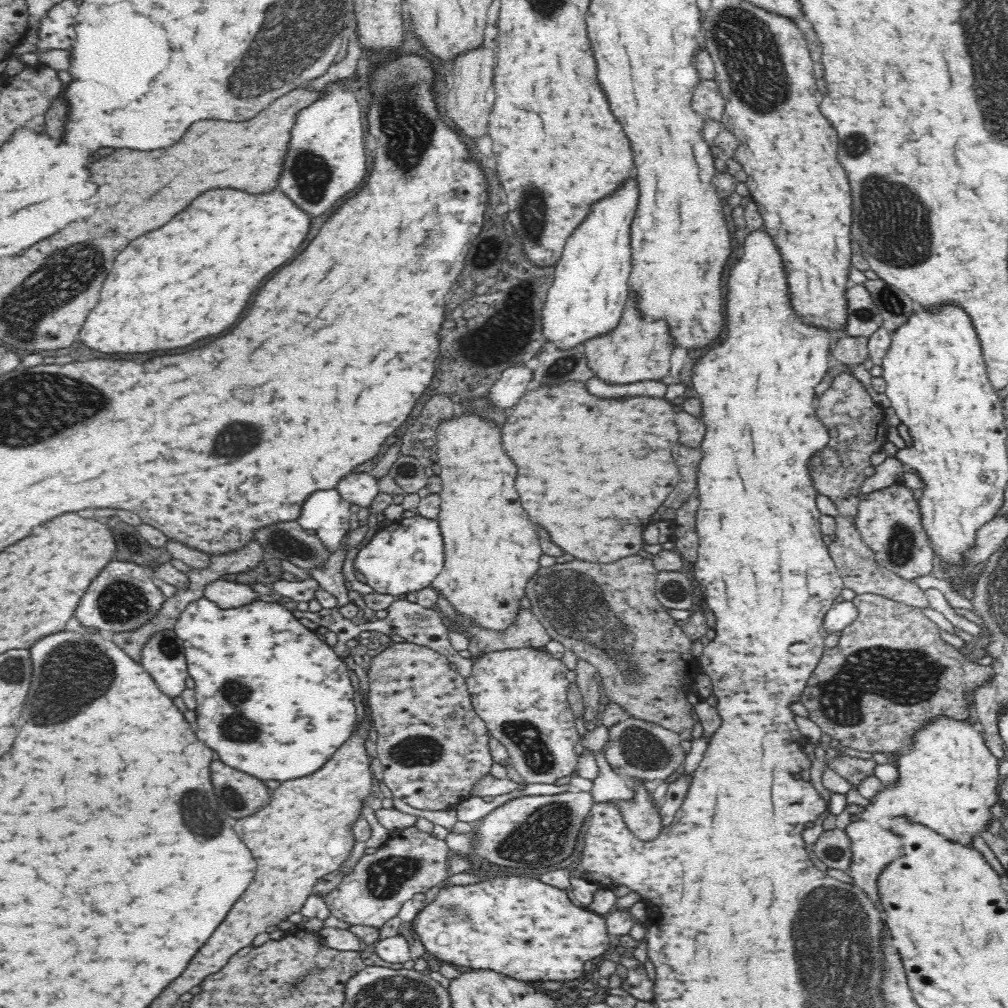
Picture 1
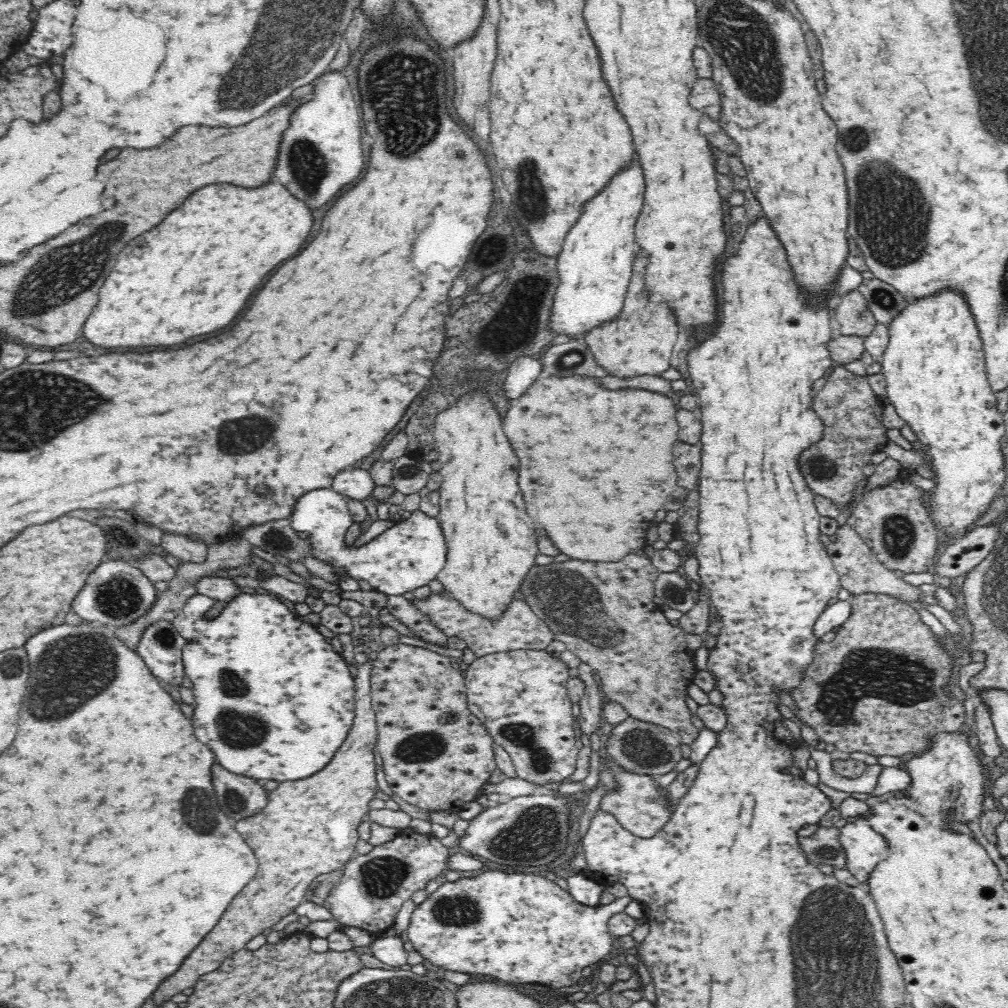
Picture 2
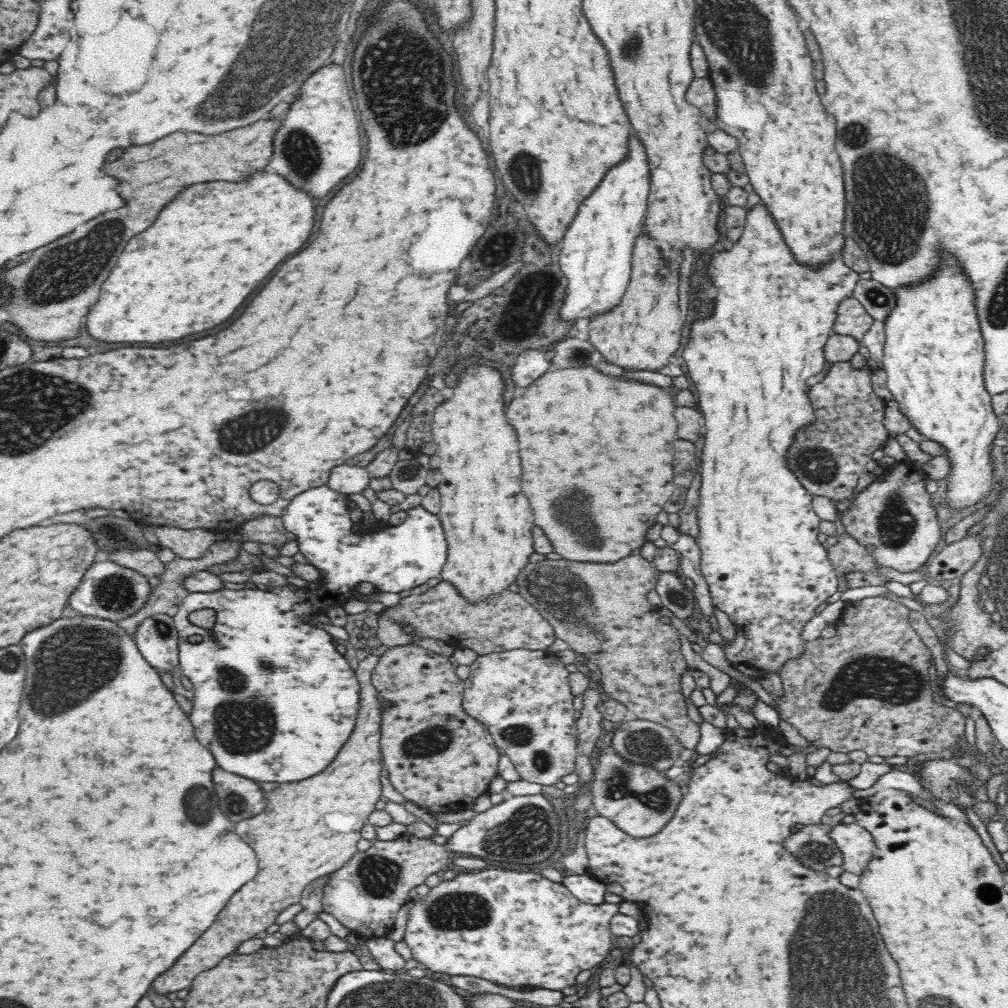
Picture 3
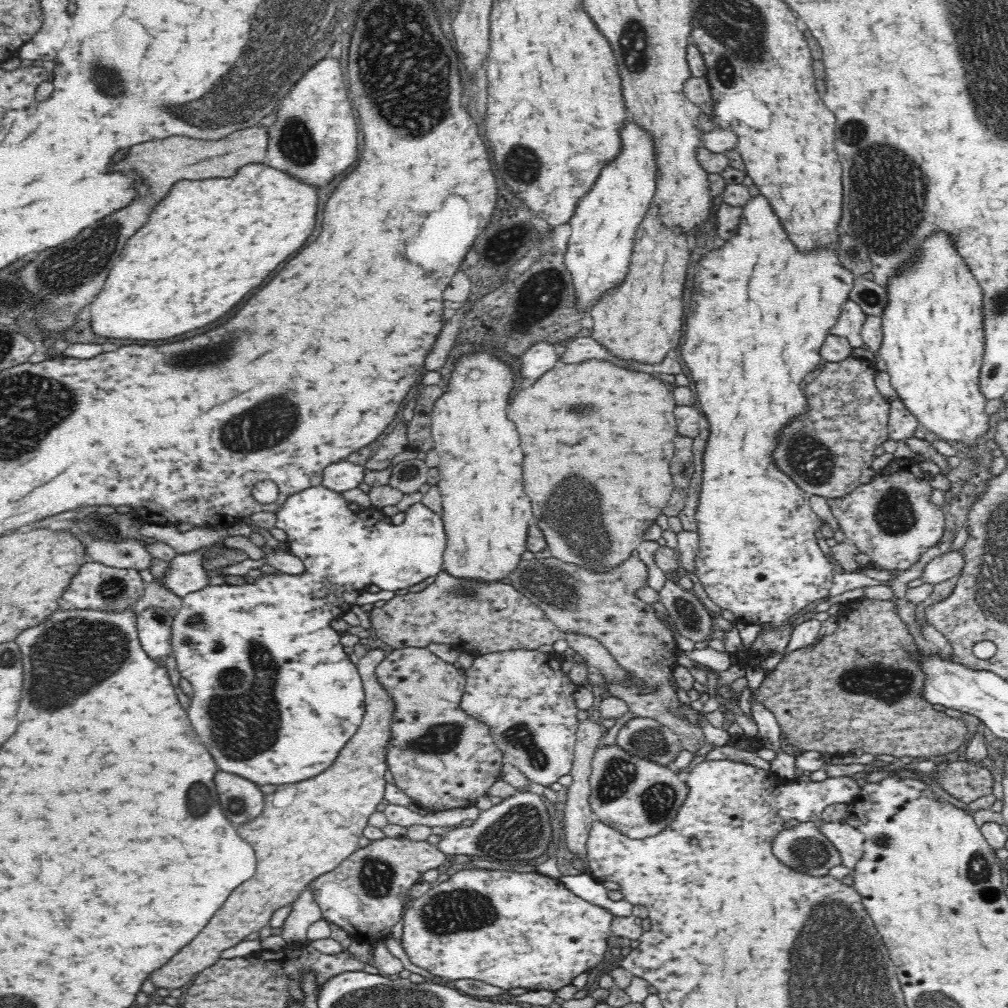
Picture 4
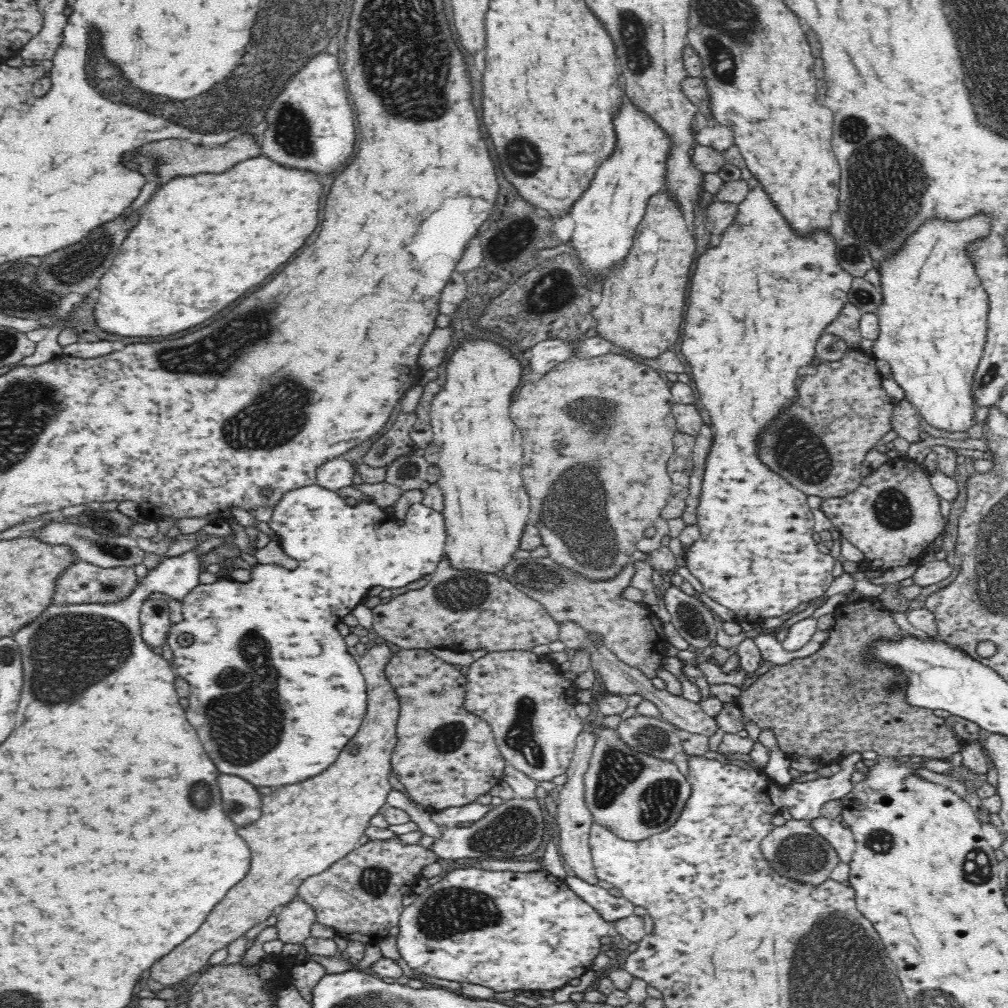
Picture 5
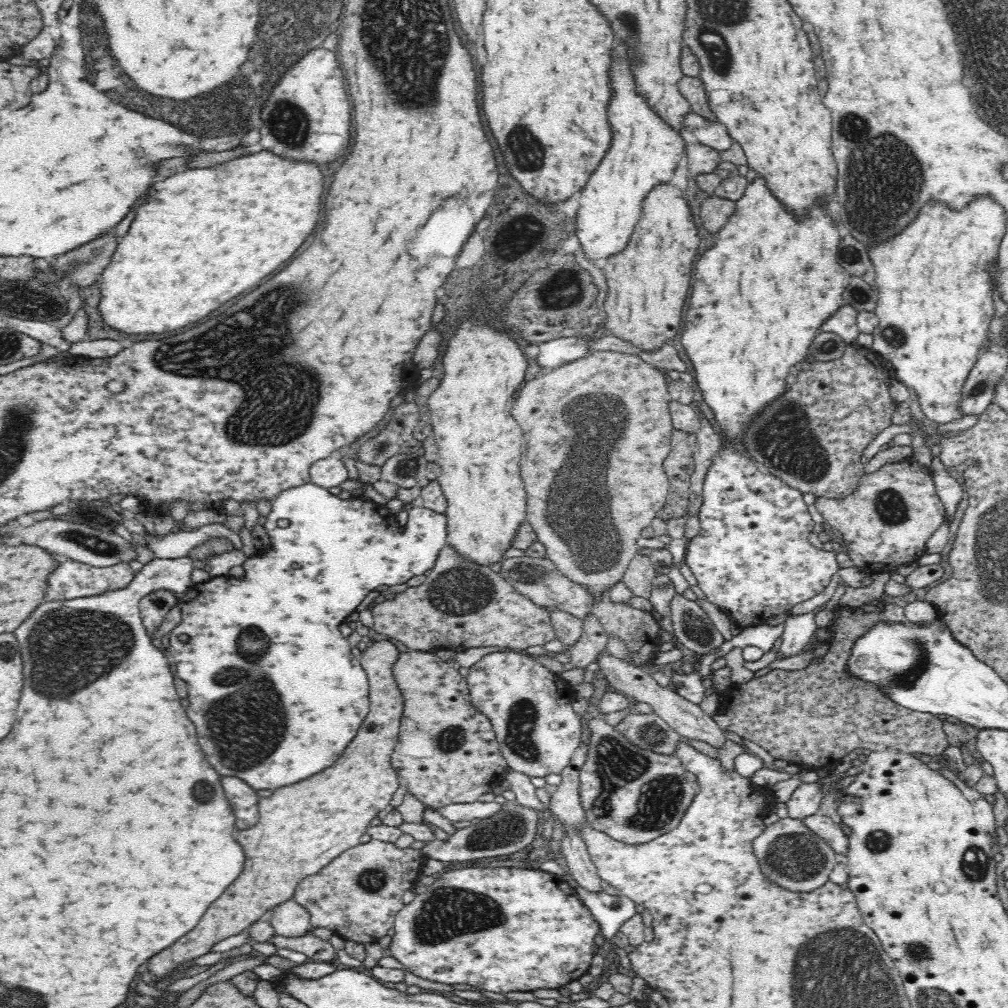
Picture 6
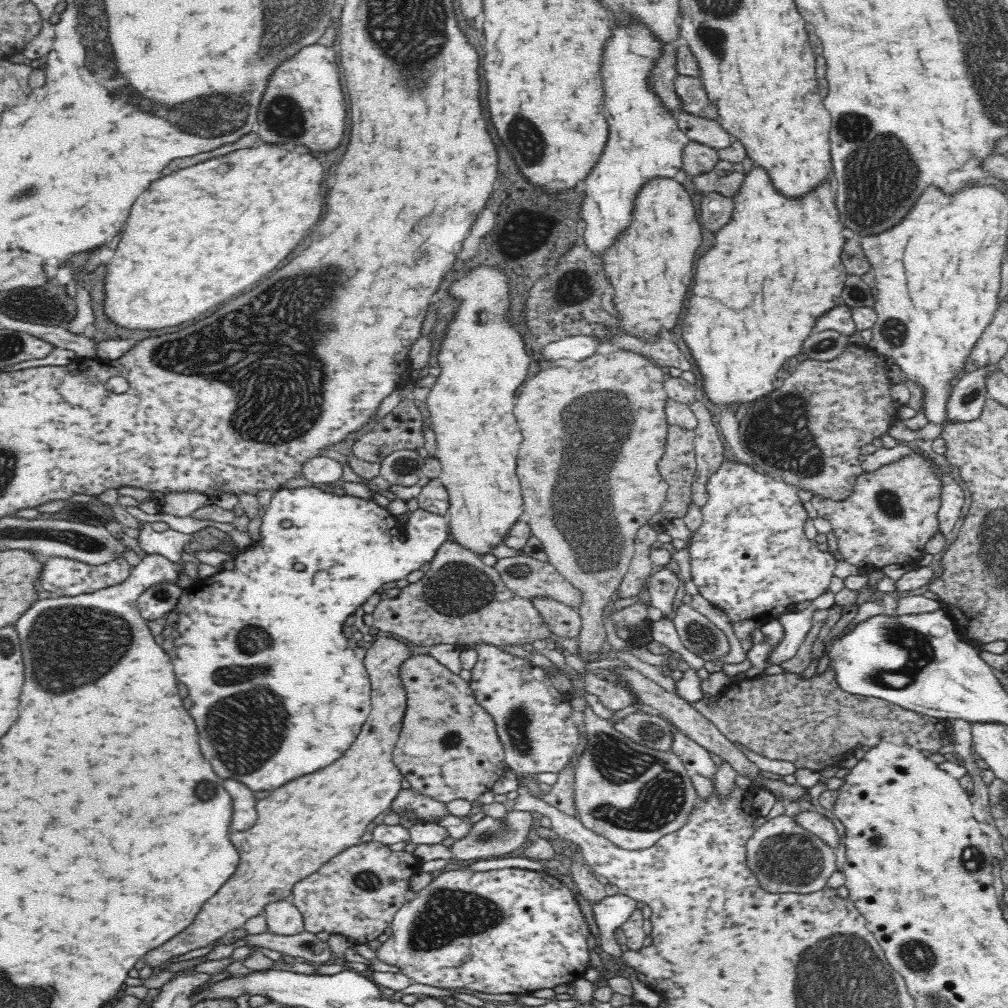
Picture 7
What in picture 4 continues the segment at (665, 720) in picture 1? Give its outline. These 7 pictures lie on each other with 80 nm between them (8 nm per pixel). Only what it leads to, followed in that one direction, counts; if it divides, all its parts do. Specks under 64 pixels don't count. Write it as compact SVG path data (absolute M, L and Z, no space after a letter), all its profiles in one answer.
M631 556L628 560L620 563L620 566L614 567L609 571L600 571L586 569L575 564L562 562L554 557L531 560L520 560L514 570L510 570L508 577L510 584L517 588L524 596L527 596L534 604L537 604L548 616L552 623L564 632L581 632L588 637L599 640L608 652L617 660L622 668L625 668L631 676L637 676L643 680L643 688L652 688L656 684L656 692L650 692L645 695L640 687L624 687L624 685L612 685L608 687L610 694L624 700L628 703L629 710L636 717L652 718L662 723L664 726L672 729L678 736L684 750L696 754L706 744L706 736L702 733L702 728L678 719L672 715L672 708L680 706L680 701L674 693L674 686L670 685L670 676L672 670L677 666L675 651L677 650L676 641L670 634L670 629L663 624L663 620L657 618L654 608L644 603L634 595L634 590L642 588L647 584L648 570L646 565L639 557Z

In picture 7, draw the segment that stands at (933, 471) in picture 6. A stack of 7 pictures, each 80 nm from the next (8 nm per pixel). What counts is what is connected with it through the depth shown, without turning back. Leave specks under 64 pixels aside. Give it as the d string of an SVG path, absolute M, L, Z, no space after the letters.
M946 472L942 476L942 483L944 488L942 488L941 507L938 511L938 531L945 536L954 530L956 522L962 516L960 512L964 506L965 495L964 490Z

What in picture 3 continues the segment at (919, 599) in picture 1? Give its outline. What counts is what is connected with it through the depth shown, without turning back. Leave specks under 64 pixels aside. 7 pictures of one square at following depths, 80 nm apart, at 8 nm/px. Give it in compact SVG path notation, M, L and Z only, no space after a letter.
M847 533L838 536L836 544L827 547L827 554L837 574L851 582L851 588L880 586L887 581L872 570L877 564L874 557Z

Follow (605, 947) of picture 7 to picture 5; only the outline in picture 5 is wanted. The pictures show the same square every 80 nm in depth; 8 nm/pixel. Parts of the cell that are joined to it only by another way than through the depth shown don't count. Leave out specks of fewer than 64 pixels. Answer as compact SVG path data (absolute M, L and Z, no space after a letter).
M567 876L564 880L579 898L582 898L592 908L596 909L596 913L604 921L613 923L634 915L635 905L624 896L620 898L611 896L608 890L604 890L604 888L597 885L586 884L578 877Z

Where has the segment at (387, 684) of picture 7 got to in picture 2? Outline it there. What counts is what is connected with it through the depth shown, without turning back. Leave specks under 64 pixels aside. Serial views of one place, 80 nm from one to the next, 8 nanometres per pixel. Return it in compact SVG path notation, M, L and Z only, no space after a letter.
M368 660L357 666L355 676L355 713L352 728L345 738L343 745L336 751L336 756L326 765L324 770L316 772L310 778L298 780L298 782L284 782L276 790L268 794L268 806L256 814L254 818L244 818L236 824L236 830L242 834L242 838L248 842L248 846L254 850L260 862L260 870L256 878L244 888L234 900L232 906L222 914L220 922L212 928L212 932L206 934L204 942L192 950L192 954L182 962L180 970L176 974L168 976L158 988L154 998L154 1004L159 1005L170 1000L174 994L180 994L186 988L193 988L196 980L202 974L218 969L232 954L245 949L244 945L250 942L254 936L262 934L266 928L271 928L280 918L292 913L296 906L306 900L307 891L311 883L320 875L342 870L344 866L356 855L355 849L360 840L358 828L364 822L369 812L369 802L376 798L378 791L376 783L376 751L377 722L371 699L371 674L373 661Z

